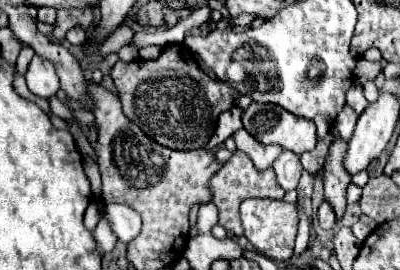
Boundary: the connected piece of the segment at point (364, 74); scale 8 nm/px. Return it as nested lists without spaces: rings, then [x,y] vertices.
[[[360,58],[354,68],[354,80],[358,84],[366,84],[368,80],[374,80],[380,74],[380,70],[382,70],[380,62],[368,62],[368,60]]]

